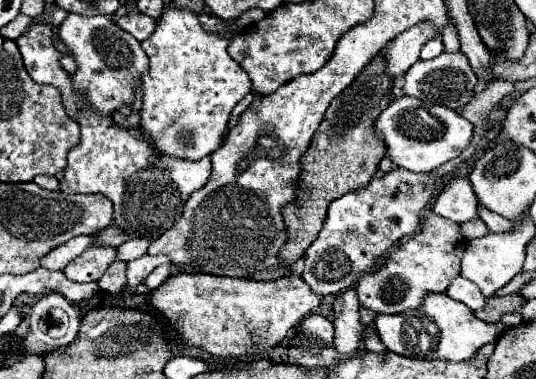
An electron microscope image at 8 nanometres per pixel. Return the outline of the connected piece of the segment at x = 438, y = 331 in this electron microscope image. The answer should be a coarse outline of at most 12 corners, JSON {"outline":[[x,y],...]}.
{"outline":[[447,297],[379,315],[383,345],[403,357],[465,361],[499,339]]}

